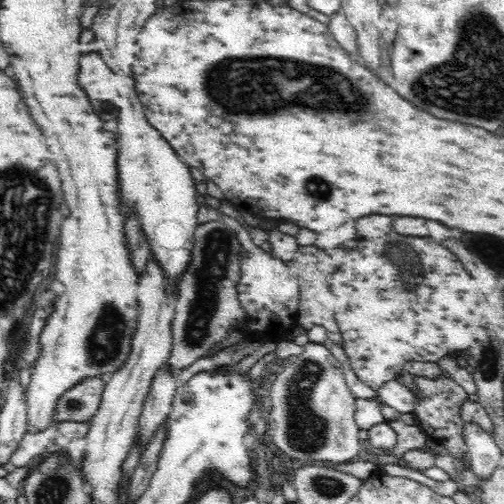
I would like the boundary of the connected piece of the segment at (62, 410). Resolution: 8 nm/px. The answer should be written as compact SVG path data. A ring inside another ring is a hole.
M98 375L78 381L72 390L56 401L54 421L86 421L89 424L95 416L101 396L104 394L104 380Z

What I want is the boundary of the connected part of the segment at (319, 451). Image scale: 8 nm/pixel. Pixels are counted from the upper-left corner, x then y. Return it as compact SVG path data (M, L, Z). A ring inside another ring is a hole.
M308 341L302 346L302 353L294 356L282 372L271 376L269 395L272 410L266 413L267 432L272 435L274 444L292 460L308 461L329 460L330 462L348 462L360 454L359 428L354 420L356 398L344 381L344 373L336 368L336 358L321 343Z

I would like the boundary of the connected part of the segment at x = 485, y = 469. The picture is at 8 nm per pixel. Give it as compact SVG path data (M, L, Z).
M466 423L462 432L466 446L467 465L485 481L492 476L494 469L499 465L501 459L500 448L493 439L492 433L488 433L477 424Z

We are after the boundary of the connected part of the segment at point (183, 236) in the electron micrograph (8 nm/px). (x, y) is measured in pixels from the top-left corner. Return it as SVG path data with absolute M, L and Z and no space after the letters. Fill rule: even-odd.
M126 86L126 94L122 96L122 108L118 108L118 155L115 158L116 170L116 203L120 213L125 218L136 218L139 221L139 230L147 240L148 250L152 258L160 264L168 284L172 284L180 274L186 272L191 260L191 246L194 240L194 231L198 228L197 212L201 199L197 197L194 179L185 162L171 148L171 145L154 129L144 115L144 107L135 92L134 86Z

